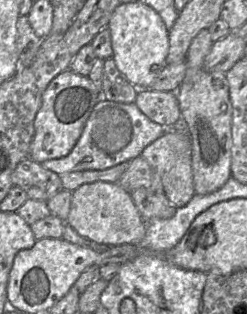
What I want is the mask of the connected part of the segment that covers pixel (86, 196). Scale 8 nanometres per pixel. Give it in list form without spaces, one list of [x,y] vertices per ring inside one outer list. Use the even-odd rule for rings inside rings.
[[[110,182],[86,183],[73,191],[70,212],[65,223],[95,246],[139,244],[146,233],[146,222],[140,216],[131,193],[118,183]]]

